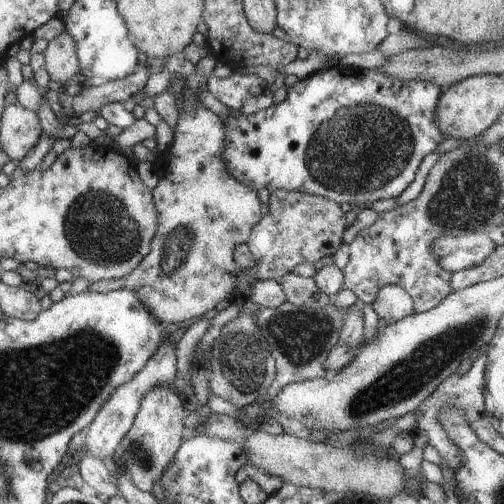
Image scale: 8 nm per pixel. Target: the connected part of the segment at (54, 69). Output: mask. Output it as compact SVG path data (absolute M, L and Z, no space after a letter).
M62 32L48 42L45 50L45 66L52 86L61 89L68 80L80 73L77 49L72 36Z

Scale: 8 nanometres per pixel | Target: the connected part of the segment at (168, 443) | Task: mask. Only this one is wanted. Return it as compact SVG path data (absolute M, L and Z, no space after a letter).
M172 384L152 388L140 402L132 427L122 440L119 464L130 474L132 482L141 493L150 493L154 483L170 468L174 456L184 442L186 411Z

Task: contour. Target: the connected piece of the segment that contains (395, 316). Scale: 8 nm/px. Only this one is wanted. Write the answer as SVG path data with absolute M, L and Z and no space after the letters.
M394 285L383 287L371 306L379 320L386 320L389 323L396 323L415 313L410 294L404 288Z

